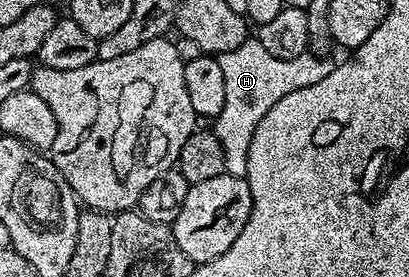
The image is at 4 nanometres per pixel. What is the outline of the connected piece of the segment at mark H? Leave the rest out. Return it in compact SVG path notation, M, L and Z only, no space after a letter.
M247 38L234 50L221 53L217 59L224 73L226 111L213 117L212 130L216 138L220 138L220 146L224 150L225 175L242 178L248 164L248 146L260 118L264 118L264 114L268 114L268 110L272 110L272 106L284 98L284 94L292 94L292 90L300 90L328 78L332 64L309 50L296 58L276 58L268 54L268 50L264 50L256 38Z

